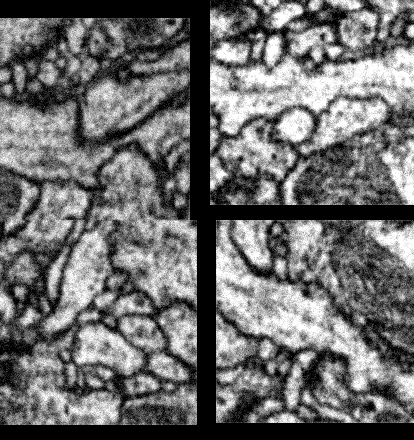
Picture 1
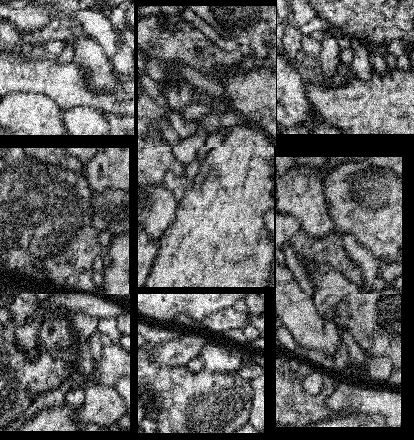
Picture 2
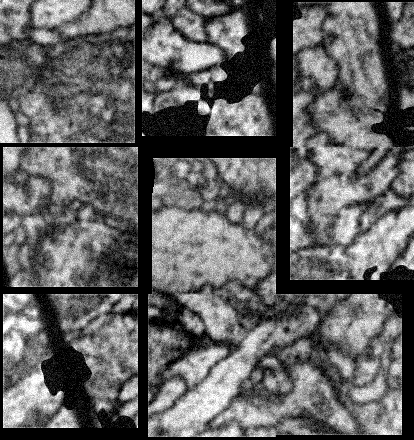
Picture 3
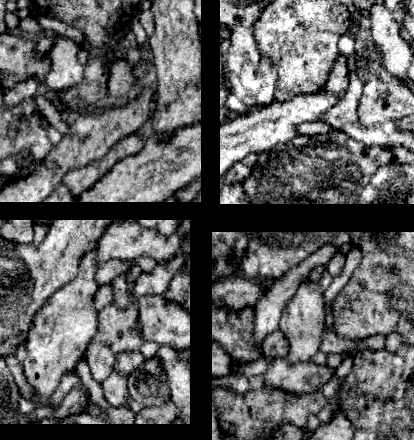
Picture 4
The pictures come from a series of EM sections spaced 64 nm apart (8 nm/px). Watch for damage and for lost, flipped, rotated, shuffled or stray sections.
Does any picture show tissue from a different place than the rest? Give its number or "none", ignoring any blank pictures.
none

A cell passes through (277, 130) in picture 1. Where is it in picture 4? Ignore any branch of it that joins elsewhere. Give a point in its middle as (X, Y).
(384, 97)

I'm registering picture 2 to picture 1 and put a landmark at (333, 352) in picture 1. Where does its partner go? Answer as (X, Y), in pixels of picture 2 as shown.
(59, 324)

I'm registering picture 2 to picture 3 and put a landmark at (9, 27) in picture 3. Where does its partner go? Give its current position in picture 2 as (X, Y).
(115, 164)

